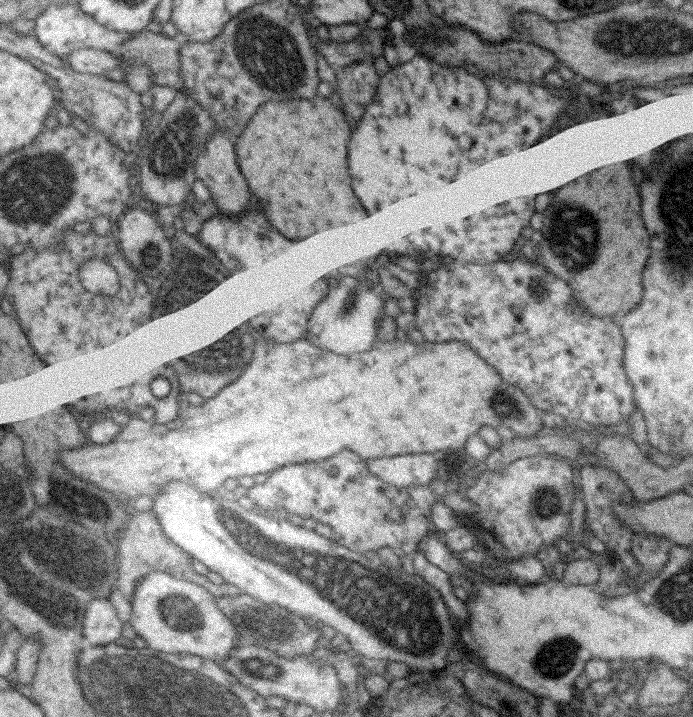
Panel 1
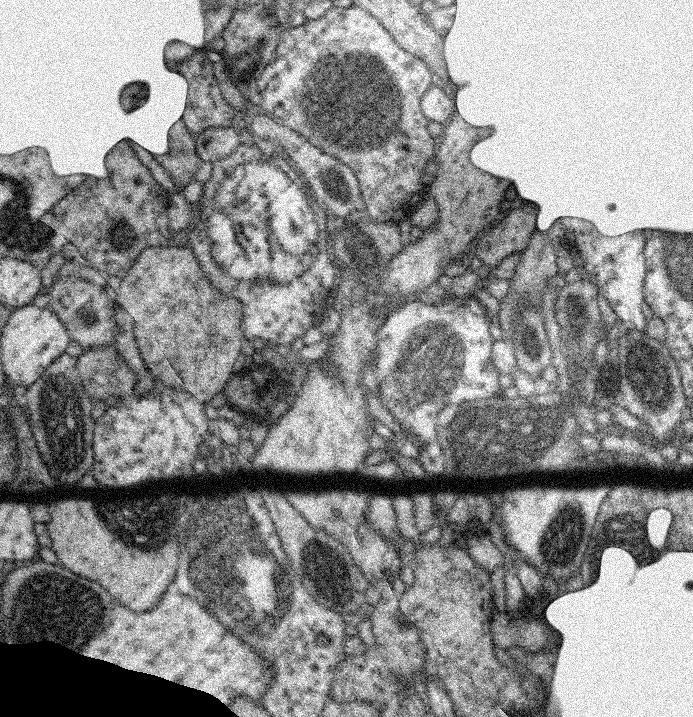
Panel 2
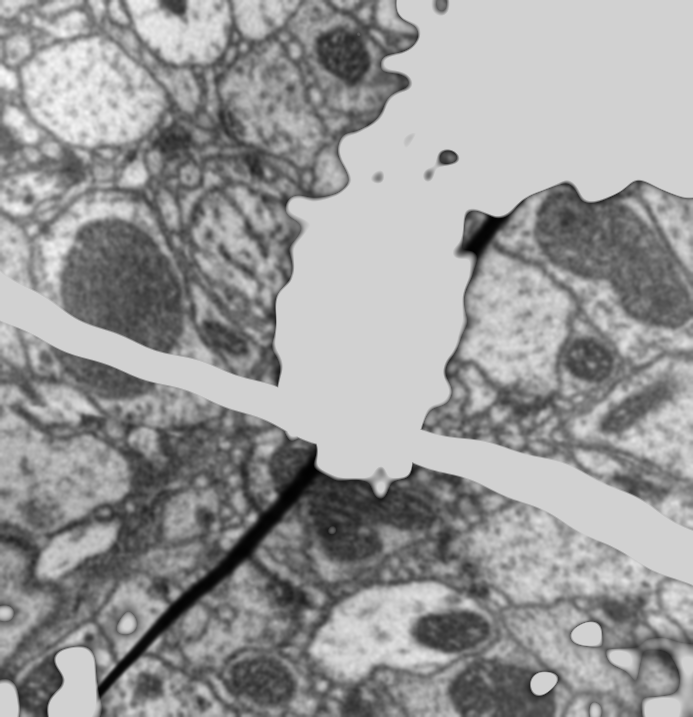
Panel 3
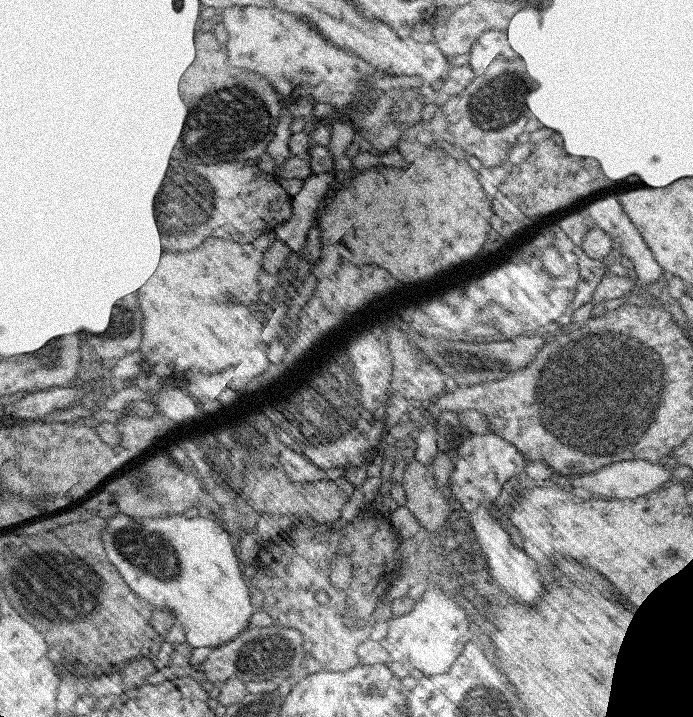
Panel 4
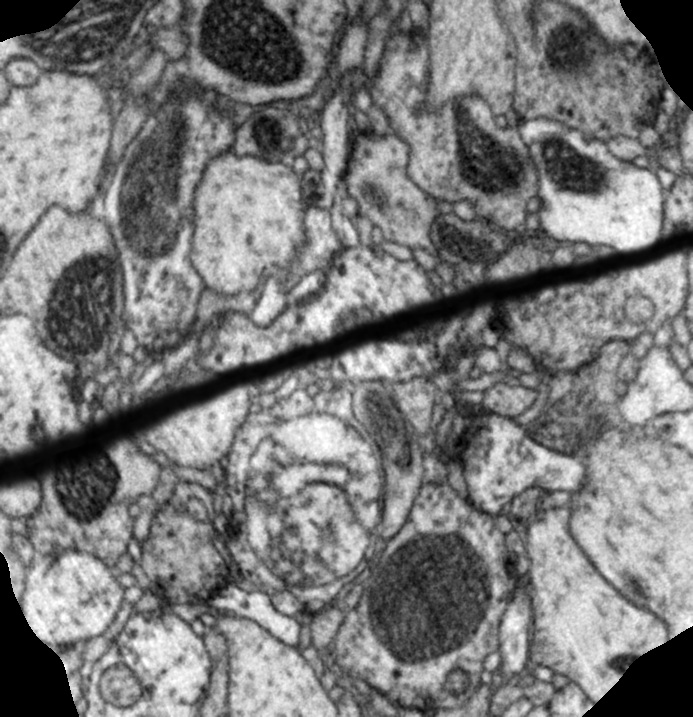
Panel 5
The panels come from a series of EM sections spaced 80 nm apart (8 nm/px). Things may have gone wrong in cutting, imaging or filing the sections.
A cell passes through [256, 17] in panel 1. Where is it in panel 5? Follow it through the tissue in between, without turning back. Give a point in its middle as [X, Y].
[185, 564]

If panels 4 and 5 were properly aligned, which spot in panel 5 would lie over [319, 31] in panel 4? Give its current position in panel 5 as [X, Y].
[5, 412]

